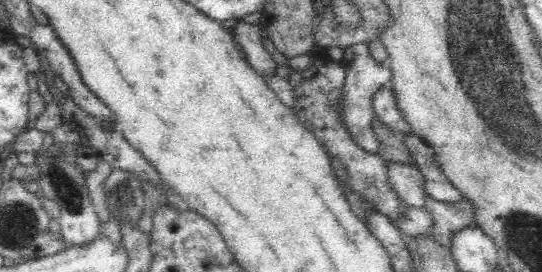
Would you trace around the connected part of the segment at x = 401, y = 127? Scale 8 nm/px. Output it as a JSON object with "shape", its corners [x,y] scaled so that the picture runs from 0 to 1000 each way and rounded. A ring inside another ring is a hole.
{"shape":[[[720,324],[703,327],[690,360],[694,434],[716,460],[727,485],[740,500],[762,493],[760,467],[749,449],[742,423],[727,331]]]}

